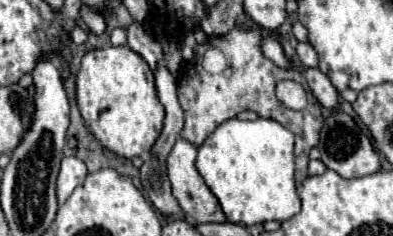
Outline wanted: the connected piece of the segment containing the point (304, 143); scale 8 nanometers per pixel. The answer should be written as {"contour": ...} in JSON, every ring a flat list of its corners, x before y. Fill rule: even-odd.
{"contour":[[255,27,255,29,233,29,229,31,227,35,221,35,221,37,215,37,213,39,213,45,219,47,219,51,223,53,225,57,225,69,223,71,217,71,217,73,209,73,209,71,199,71,201,67,201,61,195,61,195,79,193,79,193,71,185,71,183,77,179,79,177,83,177,97,179,97,179,103,185,111,185,127,181,131,181,137,187,139,189,143,193,143,195,147,199,147,215,129,217,125,221,125,223,121,227,119,233,119,237,113,249,109,249,111,255,111,259,117,269,117,269,119,275,119,279,121,285,129,289,129,293,135,295,135,295,181,303,181,307,177,307,163,309,163,309,151,317,145,319,141,319,129,321,129,321,121,323,121,323,115,321,115,321,105,319,101,311,95,311,91,307,91,307,81,303,77,295,77,297,73,293,69,281,69,277,67,273,61,269,61,267,57,263,57,261,53,261,33,265,33,261,27],[281,79,295,79,299,81,305,91,307,91,307,97,309,97,309,103,303,111,293,111,293,109,287,109,277,97,275,97,275,85,277,81]]}

